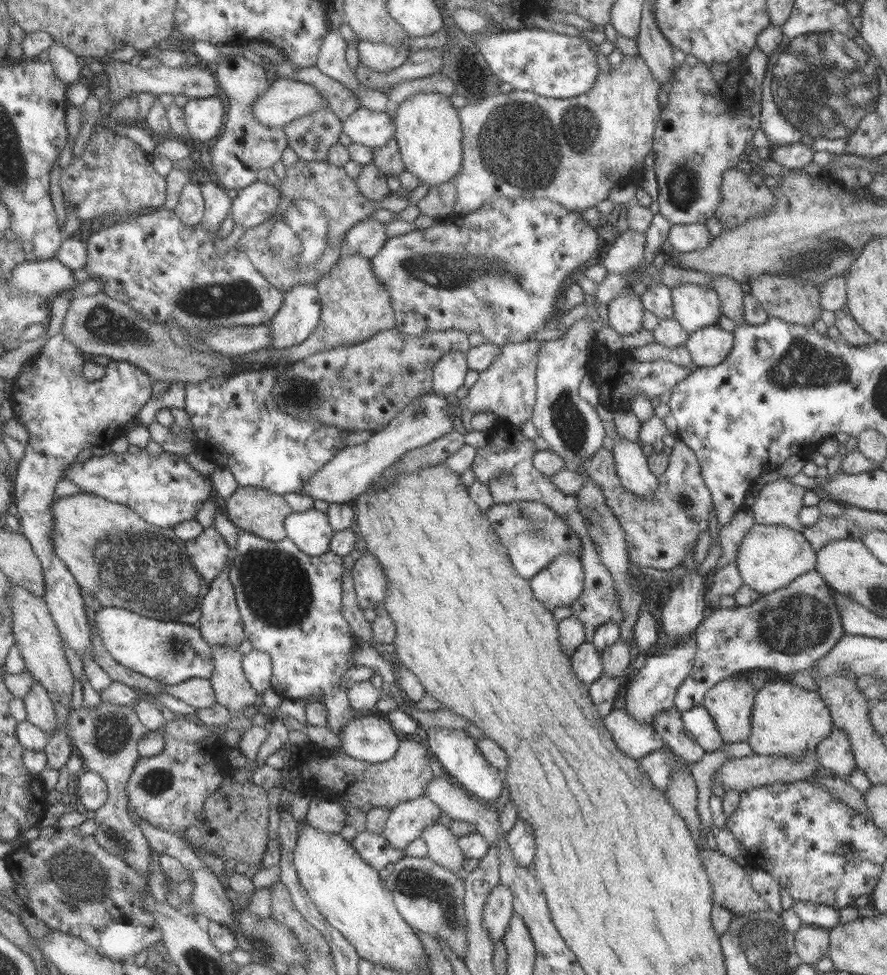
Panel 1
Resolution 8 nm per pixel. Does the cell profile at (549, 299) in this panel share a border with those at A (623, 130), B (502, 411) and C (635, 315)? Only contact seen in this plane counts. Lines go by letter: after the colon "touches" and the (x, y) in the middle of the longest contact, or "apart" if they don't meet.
A: touches (525, 197)
B: touches (514, 341)
C: apart

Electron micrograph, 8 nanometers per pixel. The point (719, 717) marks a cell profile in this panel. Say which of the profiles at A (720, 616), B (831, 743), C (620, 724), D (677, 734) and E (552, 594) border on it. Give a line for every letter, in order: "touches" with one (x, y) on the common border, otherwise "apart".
A: touches (715, 682)
B: apart
C: apart
D: apart
E: apart

